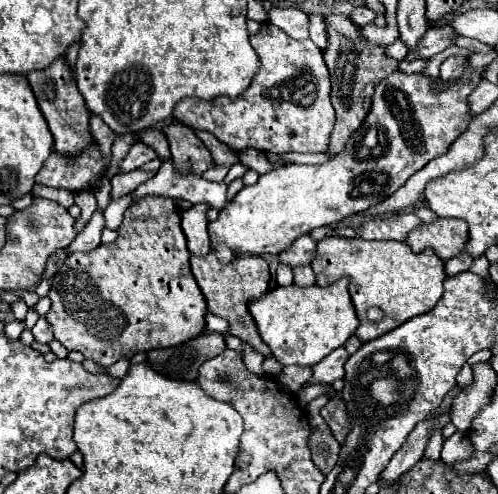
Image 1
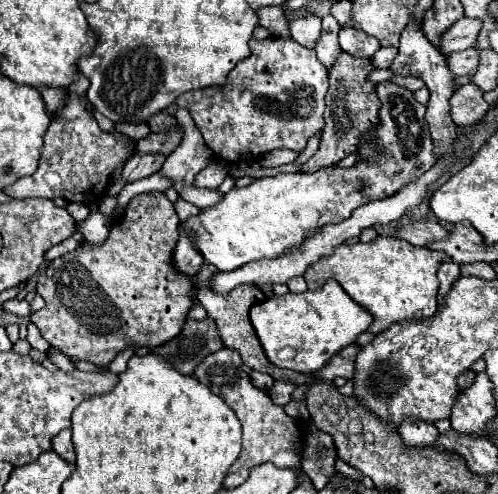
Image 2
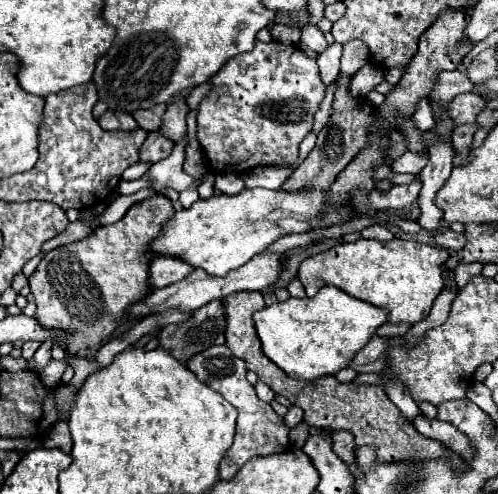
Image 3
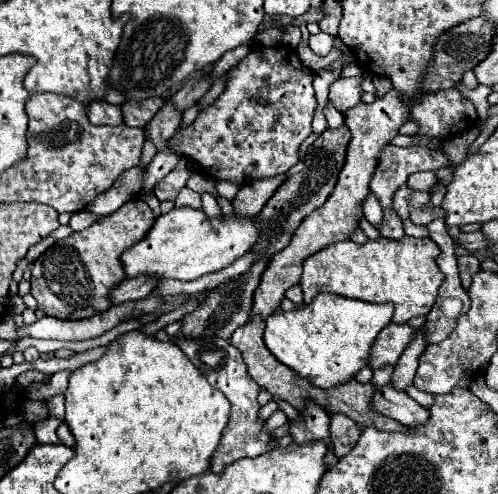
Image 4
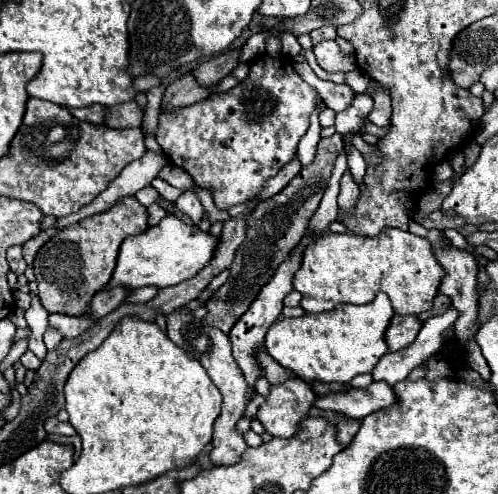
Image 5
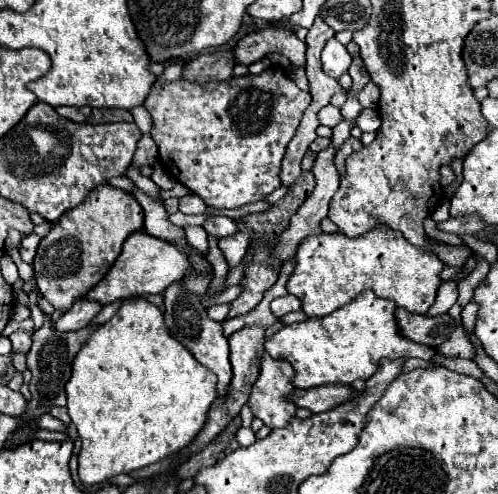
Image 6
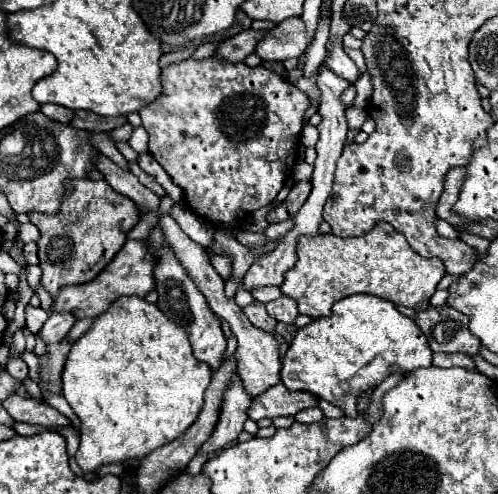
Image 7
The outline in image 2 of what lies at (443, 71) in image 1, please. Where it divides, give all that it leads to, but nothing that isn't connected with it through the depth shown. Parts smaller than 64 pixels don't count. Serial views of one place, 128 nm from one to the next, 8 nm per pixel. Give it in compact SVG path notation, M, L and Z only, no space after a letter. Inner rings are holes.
M474 48L462 50L462 52L452 52L446 56L446 66L454 76L464 76L470 74L478 68L478 54Z

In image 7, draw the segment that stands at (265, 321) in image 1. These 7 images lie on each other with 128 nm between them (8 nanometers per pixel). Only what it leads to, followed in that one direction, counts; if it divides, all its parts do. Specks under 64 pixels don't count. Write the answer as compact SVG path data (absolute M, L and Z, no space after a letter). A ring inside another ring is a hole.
M352 294L332 306L332 316L316 318L308 326L296 330L284 354L280 374L288 390L312 392L340 408L348 408L348 398L354 394L354 412L346 414L356 416L356 402L362 392L376 388L396 370L408 374L420 366L430 366L430 362L432 350L414 320L402 316L396 306L384 298Z

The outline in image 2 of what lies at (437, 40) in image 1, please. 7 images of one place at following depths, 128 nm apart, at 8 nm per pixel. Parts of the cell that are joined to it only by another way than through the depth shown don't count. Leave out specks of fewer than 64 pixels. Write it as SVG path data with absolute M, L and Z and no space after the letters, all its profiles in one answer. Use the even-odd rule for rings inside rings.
M462 18L454 26L450 26L438 40L438 50L448 56L458 50L466 50L476 46L478 32L482 28L482 20L478 18Z

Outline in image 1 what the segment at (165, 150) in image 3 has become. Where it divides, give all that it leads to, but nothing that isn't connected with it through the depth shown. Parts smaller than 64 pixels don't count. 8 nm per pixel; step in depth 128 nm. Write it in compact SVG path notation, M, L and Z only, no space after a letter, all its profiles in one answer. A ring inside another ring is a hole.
M150 160L144 166L126 172L126 174L116 174L112 178L112 192L110 192L110 200L118 200L130 192L134 192L140 184L144 184L146 180L154 178L160 170L160 160Z

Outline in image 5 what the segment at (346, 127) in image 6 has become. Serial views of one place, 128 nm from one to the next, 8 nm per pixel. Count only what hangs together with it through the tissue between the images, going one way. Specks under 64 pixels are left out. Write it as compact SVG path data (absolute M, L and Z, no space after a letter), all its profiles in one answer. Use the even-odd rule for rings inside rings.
M340 152L338 160L336 160L336 166L334 166L334 172L332 172L332 176L330 176L328 190L326 190L324 196L322 196L322 206L316 210L316 216L312 216L310 228L306 230L306 234L320 232L320 230L324 230L330 222L334 222L334 220L338 218L338 204L336 204L336 198L338 198L338 192L340 192L340 178L342 178L342 174L344 174L346 170L348 170L346 154Z

